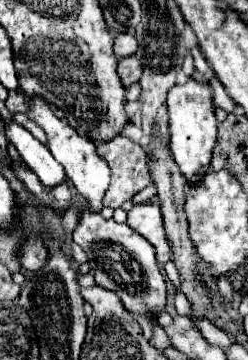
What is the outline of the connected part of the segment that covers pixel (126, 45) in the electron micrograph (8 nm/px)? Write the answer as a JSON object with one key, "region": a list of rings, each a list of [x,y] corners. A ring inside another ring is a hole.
{"region":[[[117,34],[115,38],[115,54],[117,58],[125,58],[125,56],[133,56],[137,52],[137,40],[133,34]]]}

